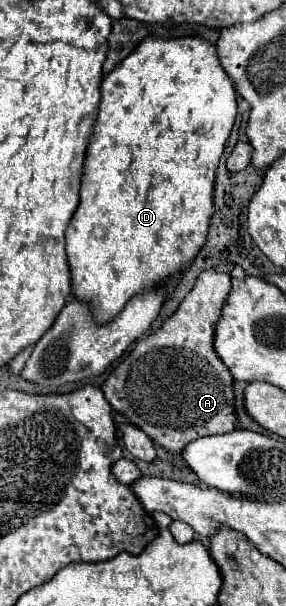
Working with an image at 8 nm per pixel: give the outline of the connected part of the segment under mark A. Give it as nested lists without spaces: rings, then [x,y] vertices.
[[[216,270],[202,272],[190,294],[180,304],[180,308],[162,324],[158,332],[136,342],[130,356],[126,356],[104,382],[102,390],[110,406],[116,412],[126,414],[130,422],[138,426],[142,432],[146,432],[154,444],[164,446],[172,454],[180,454],[186,444],[190,444],[200,436],[226,434],[236,426],[234,392],[232,392],[234,380],[230,378],[228,368],[214,354],[212,348],[214,322],[220,318],[220,308],[228,292],[230,292],[230,274],[220,274]]]

